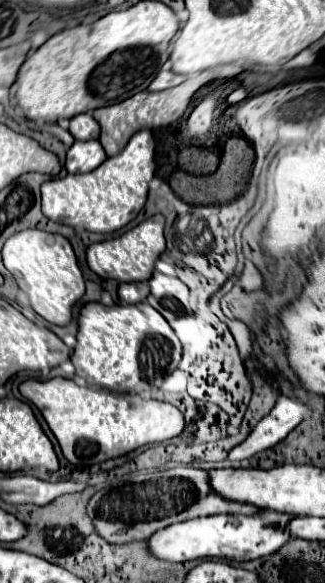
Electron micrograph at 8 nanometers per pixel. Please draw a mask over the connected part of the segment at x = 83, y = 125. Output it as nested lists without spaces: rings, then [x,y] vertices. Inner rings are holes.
[[[90,112],[78,114],[70,120],[70,134],[76,140],[98,140],[100,126],[98,126],[98,122],[94,120],[94,116]]]

